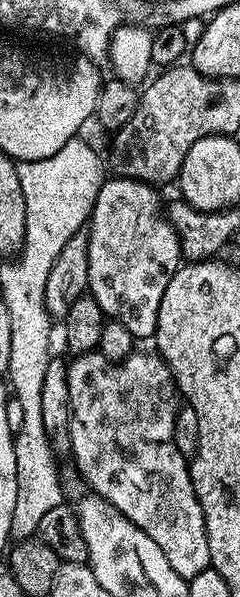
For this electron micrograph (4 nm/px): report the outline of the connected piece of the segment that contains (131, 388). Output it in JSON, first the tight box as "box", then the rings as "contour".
{"box":[67,351,211,578],"contour":[[[98,351],[80,353],[67,366],[69,385],[69,407],[71,408],[71,452],[75,457],[74,468],[83,478],[86,488],[98,497],[104,497],[110,505],[117,507],[169,559],[169,567],[177,575],[191,578],[205,571],[211,564],[209,539],[205,531],[205,519],[201,503],[195,498],[188,458],[177,451],[173,443],[173,423],[177,412],[176,402],[171,402],[173,378],[171,369],[158,352],[139,353],[133,351],[124,361],[111,361]]]}

